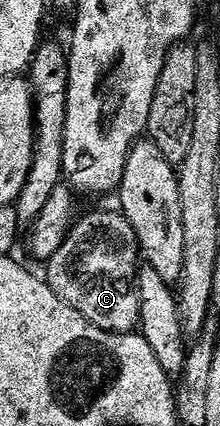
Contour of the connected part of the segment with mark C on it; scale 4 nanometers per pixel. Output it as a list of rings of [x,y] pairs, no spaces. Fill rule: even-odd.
[[[119,211],[81,215],[68,231],[63,246],[46,261],[46,279],[66,306],[78,310],[86,322],[107,332],[132,334],[140,327],[136,274],[141,263],[140,244],[130,222]],[[88,264],[100,264],[88,276]]]

